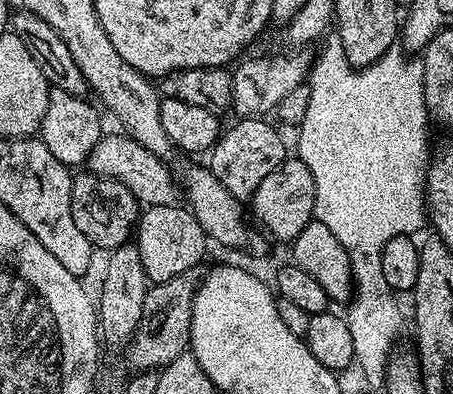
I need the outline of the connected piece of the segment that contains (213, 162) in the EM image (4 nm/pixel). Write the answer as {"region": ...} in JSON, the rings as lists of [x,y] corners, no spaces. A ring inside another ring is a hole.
{"region":[[[263,117],[240,118],[237,123],[225,129],[220,139],[212,145],[206,162],[212,171],[212,175],[230,192],[235,198],[241,200],[251,199],[252,194],[278,168],[283,164],[286,151],[284,151],[284,138]]]}

